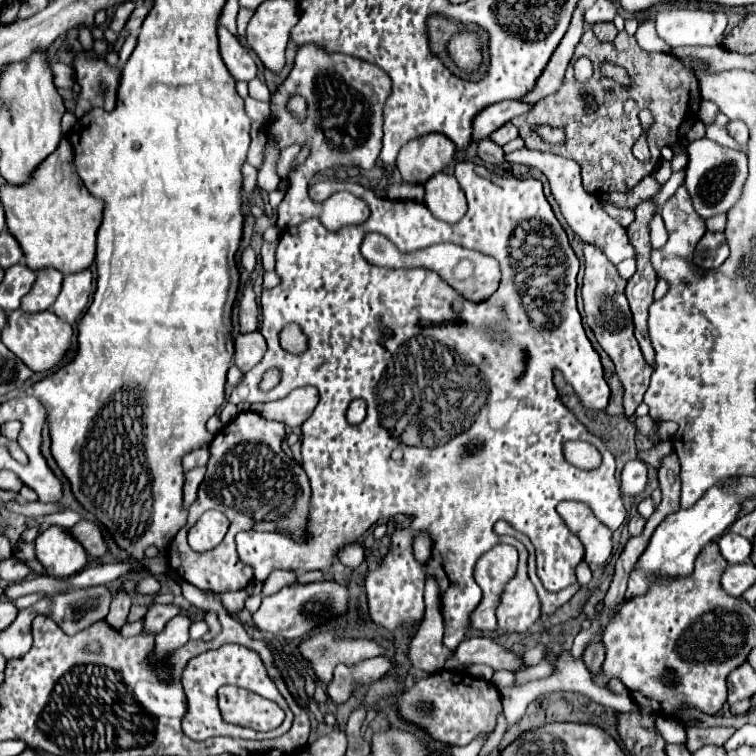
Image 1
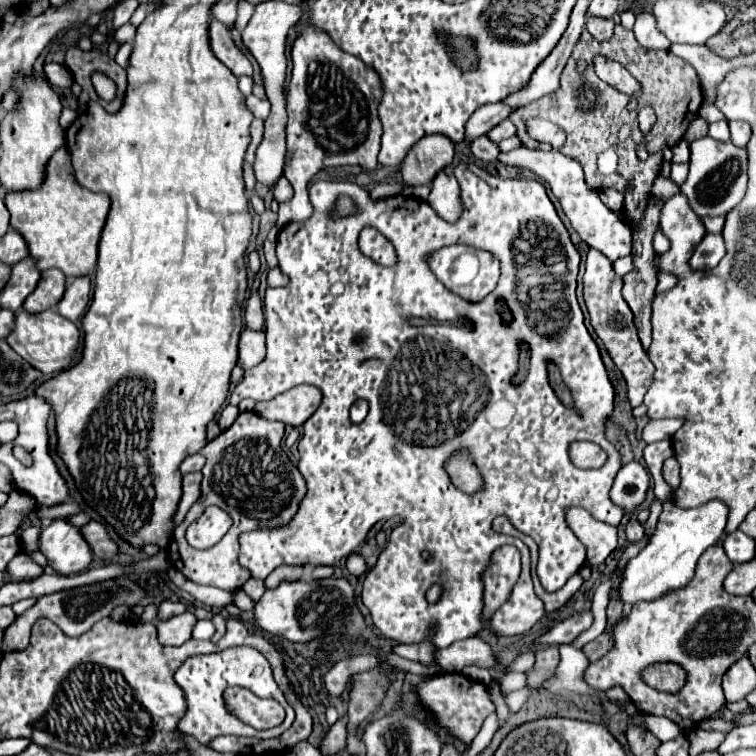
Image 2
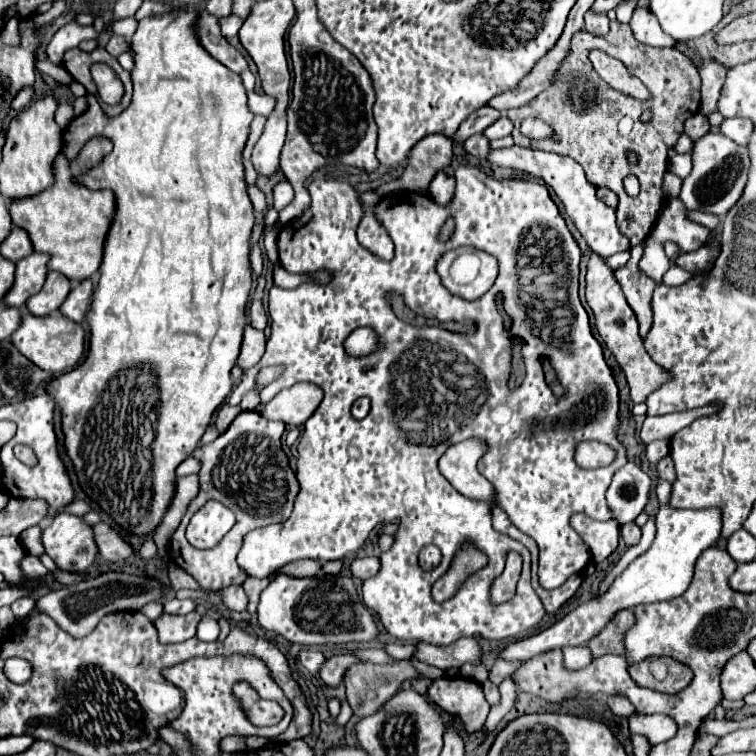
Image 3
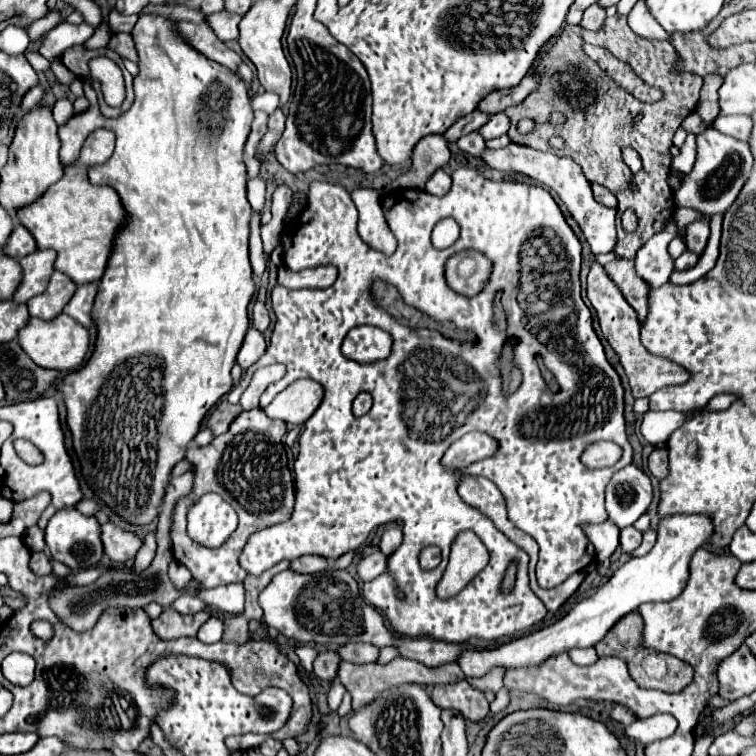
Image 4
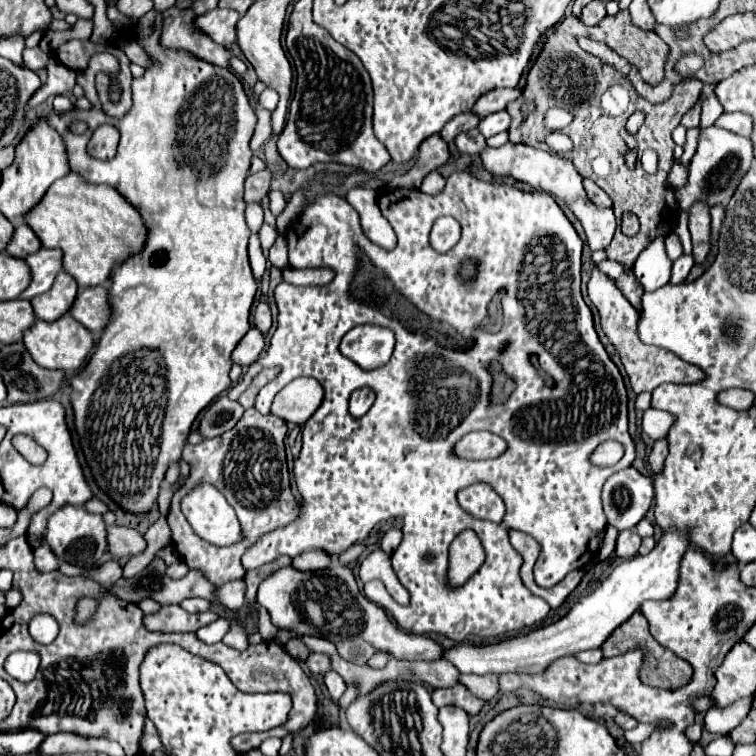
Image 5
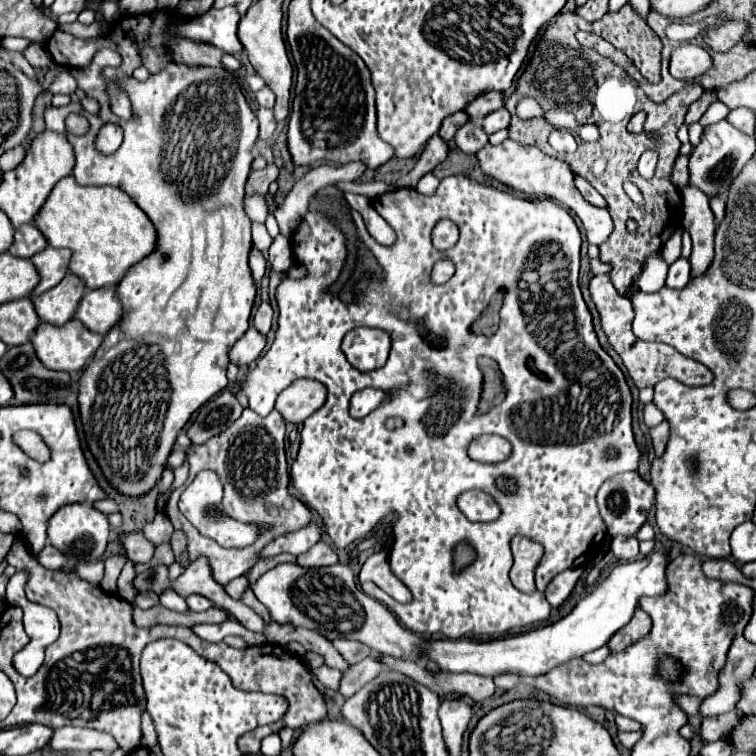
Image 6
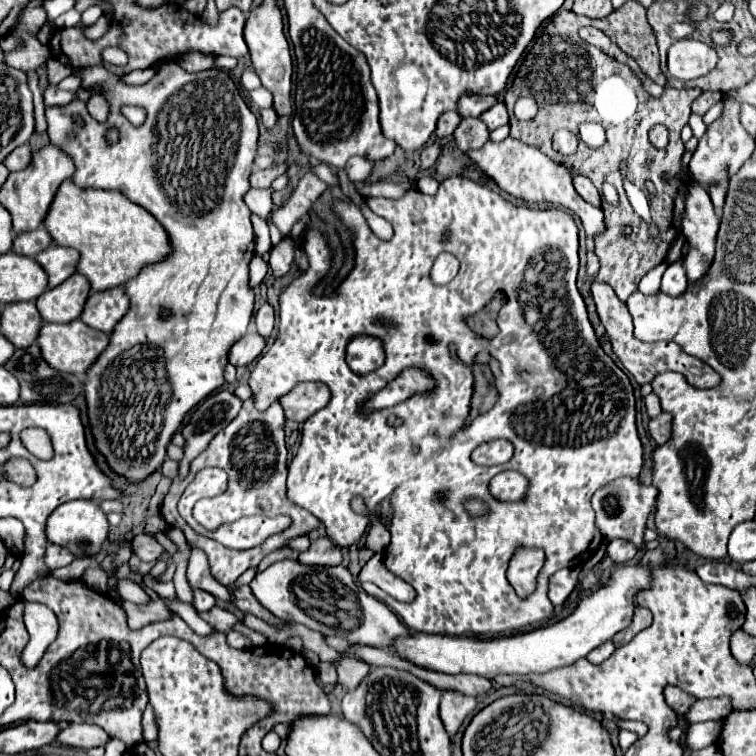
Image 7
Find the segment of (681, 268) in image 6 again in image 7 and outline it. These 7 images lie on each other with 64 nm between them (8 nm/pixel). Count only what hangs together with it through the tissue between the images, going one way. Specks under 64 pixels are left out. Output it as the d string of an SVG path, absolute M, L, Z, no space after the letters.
M682 262L670 264L662 276L660 290L666 296L680 296L686 292L686 288L688 288L688 282L686 282L686 272L682 270Z

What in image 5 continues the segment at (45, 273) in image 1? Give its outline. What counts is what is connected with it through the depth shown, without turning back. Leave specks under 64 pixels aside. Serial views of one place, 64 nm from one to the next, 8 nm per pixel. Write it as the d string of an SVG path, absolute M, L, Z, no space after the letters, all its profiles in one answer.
M60 272L54 286L46 294L40 294L32 300L34 312L38 314L40 320L54 322L72 308L76 294L78 294L76 280L68 272Z

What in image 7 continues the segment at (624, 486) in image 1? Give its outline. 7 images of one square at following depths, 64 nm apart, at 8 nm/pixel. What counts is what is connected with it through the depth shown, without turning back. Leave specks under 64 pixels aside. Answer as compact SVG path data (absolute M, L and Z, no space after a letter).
M618 478L618 480L606 484L604 488L596 490L592 500L590 500L592 502L592 510L596 514L596 528L608 540L622 538L622 540L630 542L630 532L632 532L632 538L636 540L634 546L638 550L642 550L644 548L644 528L646 528L646 522L630 522L630 520L646 520L650 510L656 504L656 496L658 496L658 490L654 486L642 486L634 478Z

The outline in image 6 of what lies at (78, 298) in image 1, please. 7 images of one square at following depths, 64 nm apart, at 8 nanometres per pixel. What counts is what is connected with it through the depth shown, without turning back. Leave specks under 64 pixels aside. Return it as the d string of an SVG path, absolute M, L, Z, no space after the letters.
M116 286L86 292L74 316L86 324L86 328L106 334L122 316L122 304L118 300Z

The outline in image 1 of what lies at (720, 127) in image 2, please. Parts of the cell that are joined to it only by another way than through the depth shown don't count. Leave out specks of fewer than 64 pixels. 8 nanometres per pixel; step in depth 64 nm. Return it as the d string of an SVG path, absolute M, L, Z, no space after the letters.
M719 112L714 123L706 128L706 137L721 145L744 151L744 149L728 135L726 129L728 122L728 118L722 112Z

